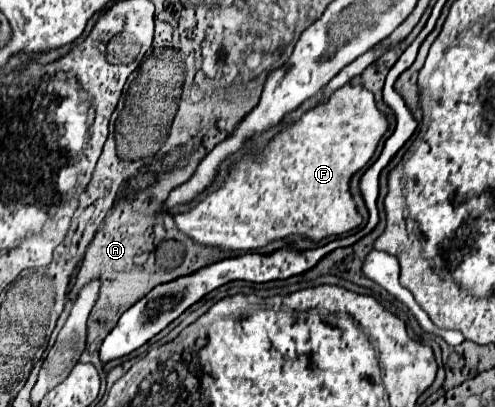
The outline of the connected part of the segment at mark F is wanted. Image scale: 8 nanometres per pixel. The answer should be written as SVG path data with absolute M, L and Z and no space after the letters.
M347 84L345 88L333 92L327 102L319 102L299 120L293 120L287 128L273 136L263 152L245 154L237 160L219 190L203 198L191 210L173 216L177 230L199 246L217 248L221 252L249 252L279 238L287 242L301 236L311 242L321 242L327 236L345 234L361 224L361 214L357 212L349 190L351 178L371 160L387 128L387 116L375 106L373 94L359 84Z

